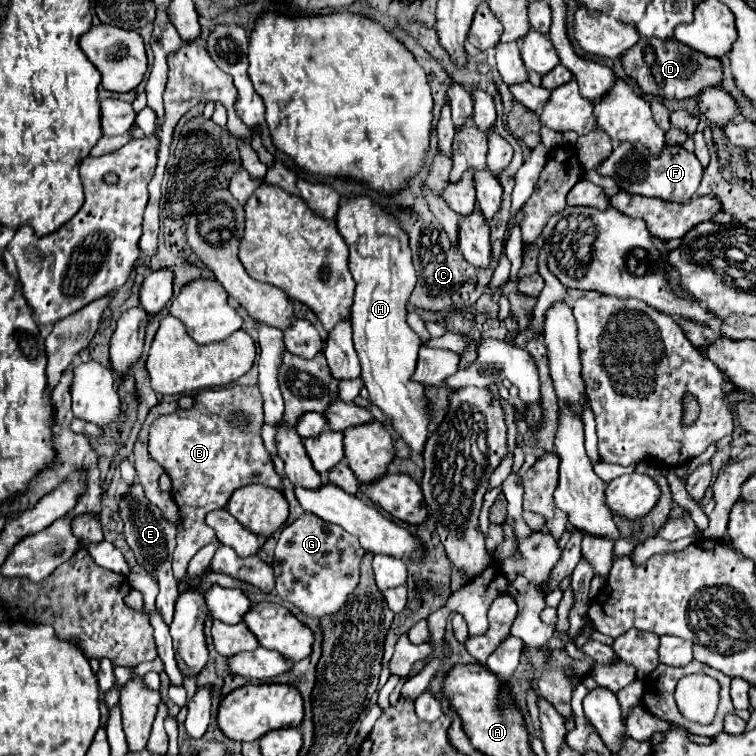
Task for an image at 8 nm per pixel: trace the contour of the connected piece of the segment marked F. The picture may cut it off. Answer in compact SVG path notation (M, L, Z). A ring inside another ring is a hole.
M616 142L610 156L596 168L596 172L600 176L614 178L618 188L630 194L654 196L654 198L662 198L668 202L688 202L694 198L700 186L704 168L692 152L688 152L686 148L678 144L664 146L664 152L660 152L660 156L652 156L652 152L648 152L648 148L640 148L640 144L632 148L632 144Z

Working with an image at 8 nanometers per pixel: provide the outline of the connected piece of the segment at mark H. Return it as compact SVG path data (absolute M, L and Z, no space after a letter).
M348 196L342 198L336 212L336 226L342 238L350 248L350 272L356 280L356 294L352 304L352 328L354 328L354 350L358 354L362 366L362 378L370 392L370 402L376 404L386 416L392 416L394 430L400 432L404 442L412 448L412 452L422 452L428 438L428 406L424 398L424 386L412 382L412 374L416 370L418 350L422 346L420 338L406 324L406 302L416 284L416 270L412 264L412 254L408 248L408 234L400 228L400 222L384 212L370 196Z

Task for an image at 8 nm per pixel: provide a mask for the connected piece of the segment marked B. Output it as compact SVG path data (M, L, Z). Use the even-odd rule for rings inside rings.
M232 386L198 392L190 410L160 416L150 426L148 452L170 474L172 496L182 516L182 532L176 532L178 544L172 560L176 580L184 578L190 558L216 538L204 522L210 510L226 508L232 492L246 484L264 484L282 490L280 476L274 472L270 454L260 438L262 424L264 410L260 390L254 386Z

